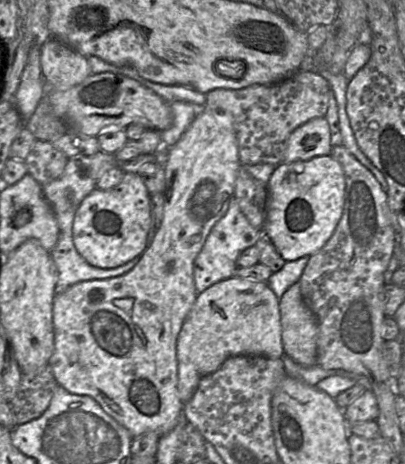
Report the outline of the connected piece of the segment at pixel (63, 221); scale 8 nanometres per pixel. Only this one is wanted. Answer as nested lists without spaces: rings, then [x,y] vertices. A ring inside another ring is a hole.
[[[76,211],[56,213],[59,225],[59,238],[55,248],[50,252],[58,270],[55,294],[64,292],[71,285],[93,279],[117,277],[134,268],[140,257],[116,268],[98,268],[90,265],[77,251],[73,243],[73,221]]]

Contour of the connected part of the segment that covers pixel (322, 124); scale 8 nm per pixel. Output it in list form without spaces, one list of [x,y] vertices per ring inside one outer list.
[[[317,117],[299,126],[290,134],[283,163],[330,155],[331,149],[329,124],[324,117]]]

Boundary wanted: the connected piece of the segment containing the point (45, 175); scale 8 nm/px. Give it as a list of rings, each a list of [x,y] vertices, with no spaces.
[[[36,140],[24,162],[28,174],[41,185],[47,185],[61,177],[68,157],[51,142]]]

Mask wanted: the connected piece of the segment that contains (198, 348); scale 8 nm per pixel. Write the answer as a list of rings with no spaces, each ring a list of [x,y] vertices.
[[[231,277],[207,288],[188,313],[177,342],[178,396],[182,403],[188,402],[195,393],[200,380],[215,371],[229,358],[235,356],[264,356],[277,359],[284,355],[280,299],[267,282]]]

